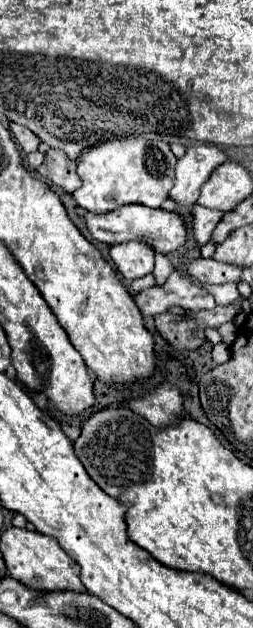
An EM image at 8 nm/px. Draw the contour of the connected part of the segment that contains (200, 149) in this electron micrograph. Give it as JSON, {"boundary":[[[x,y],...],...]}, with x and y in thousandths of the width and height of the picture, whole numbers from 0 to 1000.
{"boundary":[[[751,232],[735,245],[696,258],[696,283],[664,315],[704,328],[775,325],[791,299],[838,271],[877,258],[893,258],[893,245],[854,232]]]}

